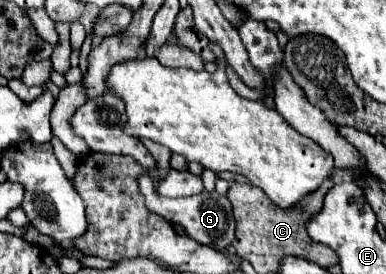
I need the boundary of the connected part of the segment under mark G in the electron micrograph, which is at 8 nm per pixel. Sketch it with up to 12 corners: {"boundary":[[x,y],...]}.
{"boundary":[[137,178],[147,210],[181,224],[197,244],[227,250],[233,206],[217,192],[163,198]]}

